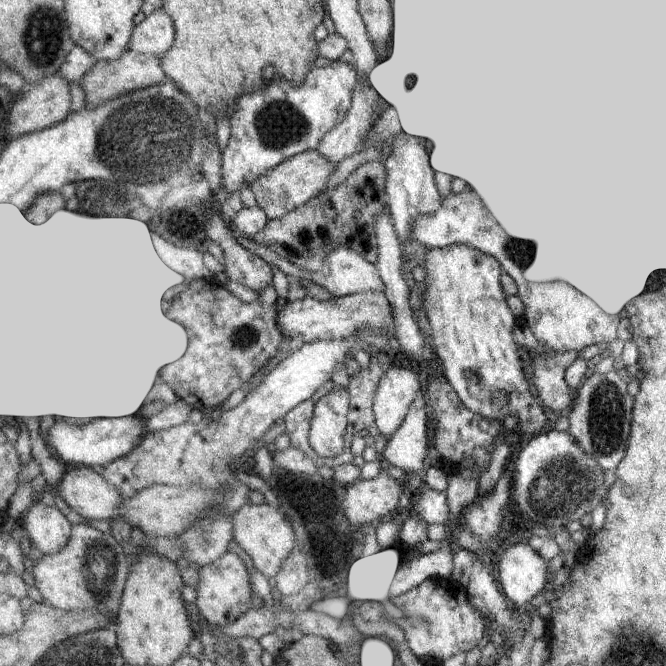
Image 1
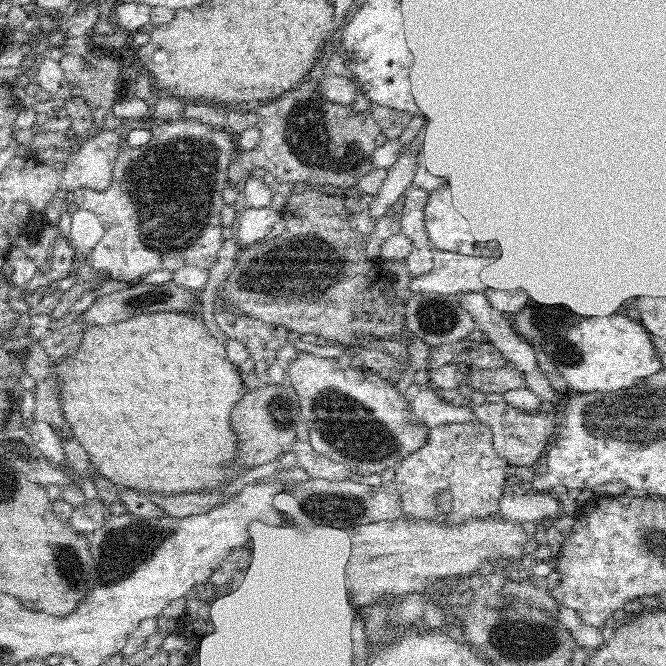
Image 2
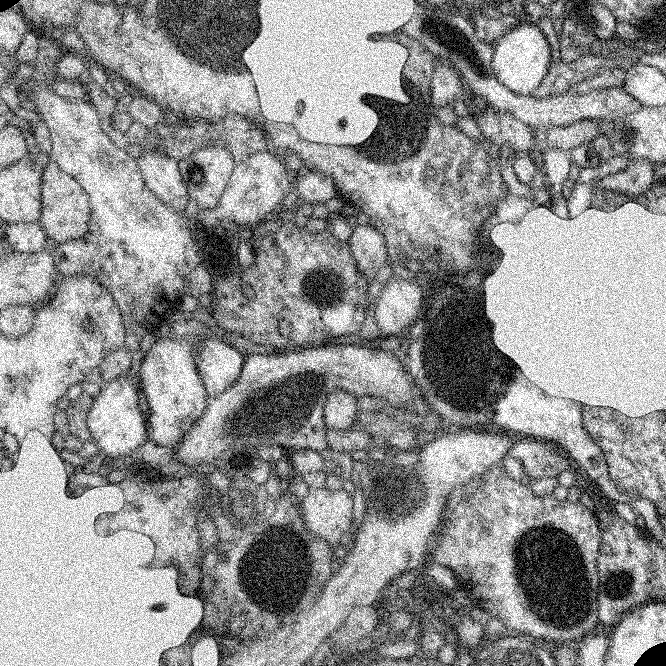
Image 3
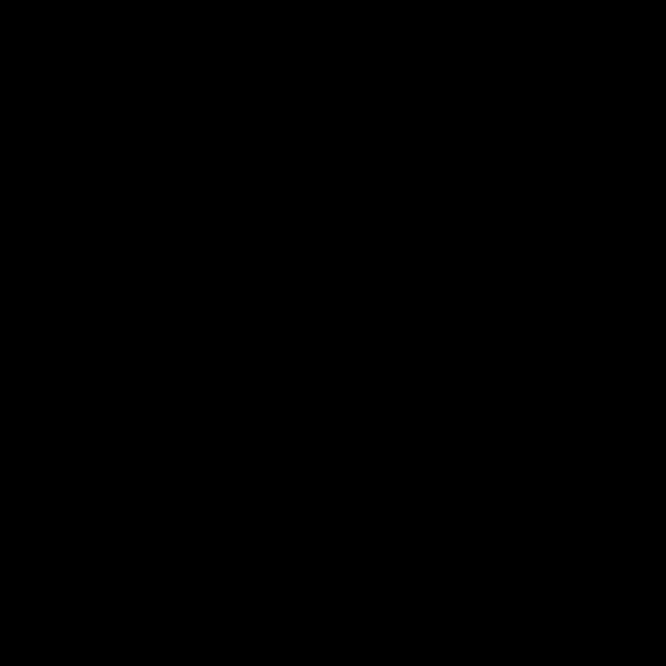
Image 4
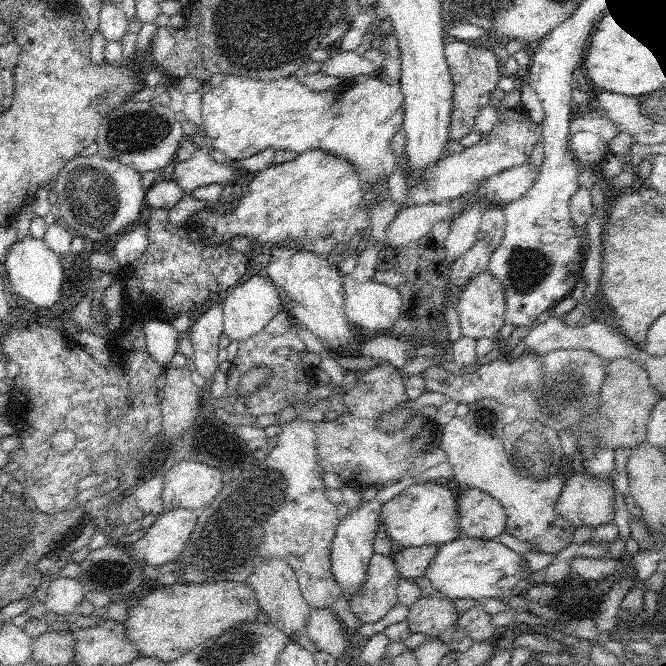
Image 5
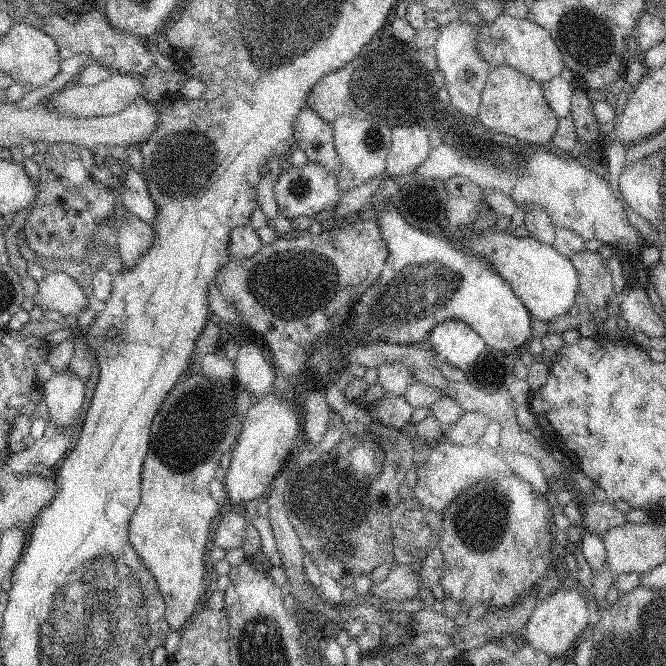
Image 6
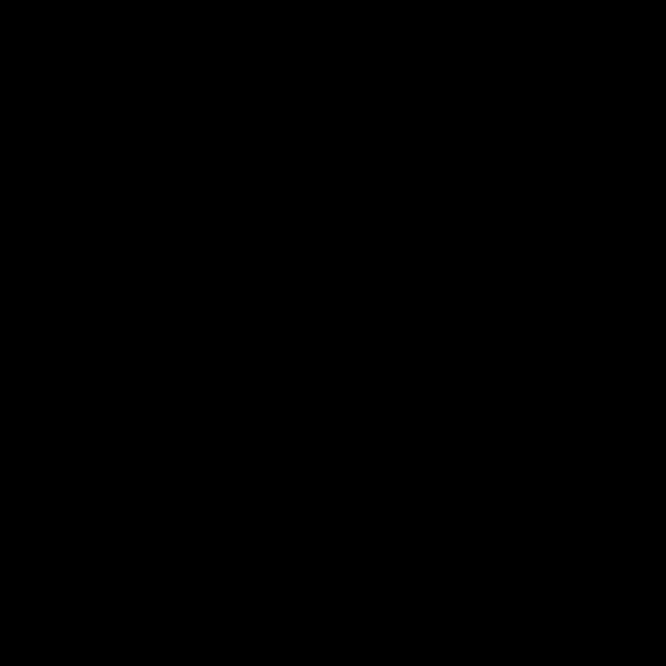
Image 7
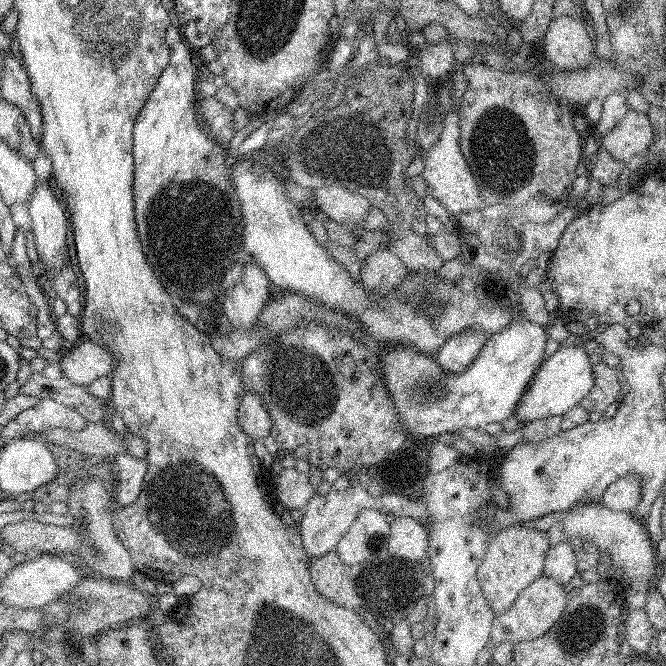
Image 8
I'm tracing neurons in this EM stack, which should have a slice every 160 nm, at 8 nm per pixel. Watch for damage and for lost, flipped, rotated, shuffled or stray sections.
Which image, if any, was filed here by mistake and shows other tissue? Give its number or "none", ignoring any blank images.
2

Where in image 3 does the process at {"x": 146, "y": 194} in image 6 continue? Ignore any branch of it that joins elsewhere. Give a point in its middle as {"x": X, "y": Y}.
{"x": 445, "y": 87}

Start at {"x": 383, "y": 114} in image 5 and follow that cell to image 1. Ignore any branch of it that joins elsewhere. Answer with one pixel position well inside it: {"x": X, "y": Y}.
{"x": 565, "y": 307}

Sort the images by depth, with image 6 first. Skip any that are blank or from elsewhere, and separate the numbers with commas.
6, 8, 3, 5, 1

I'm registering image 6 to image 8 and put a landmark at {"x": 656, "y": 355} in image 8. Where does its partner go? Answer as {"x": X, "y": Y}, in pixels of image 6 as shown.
{"x": 653, "y": 321}

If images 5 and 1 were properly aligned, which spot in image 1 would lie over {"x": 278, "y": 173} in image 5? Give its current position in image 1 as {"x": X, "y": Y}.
{"x": 503, "y": 301}

